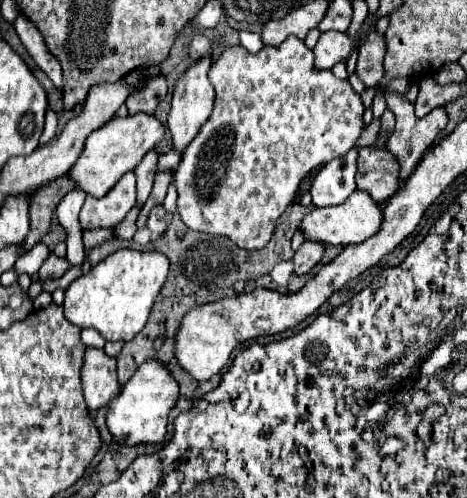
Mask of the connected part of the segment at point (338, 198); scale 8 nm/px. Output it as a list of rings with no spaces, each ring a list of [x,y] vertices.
[[[352,147],[346,155],[332,159],[318,171],[310,187],[312,203],[316,207],[340,205],[348,195],[356,191],[356,183],[354,183],[356,157],[358,157],[358,149]]]

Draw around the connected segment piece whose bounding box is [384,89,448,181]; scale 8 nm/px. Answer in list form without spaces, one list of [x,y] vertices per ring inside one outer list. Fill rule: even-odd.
[[[386,89],[386,95],[384,95],[384,97],[386,97],[388,109],[392,109],[392,113],[396,115],[396,127],[394,127],[394,133],[390,135],[390,139],[388,139],[388,143],[386,143],[386,149],[394,155],[394,159],[396,159],[398,165],[400,165],[400,173],[398,173],[400,181],[406,181],[408,175],[412,173],[412,169],[416,167],[418,159],[422,157],[422,153],[432,145],[432,141],[438,137],[438,133],[446,127],[448,115],[444,115],[444,107],[438,107],[438,109],[430,111],[426,117],[418,119],[418,117],[414,115],[414,105],[412,105],[408,99],[404,99],[402,95],[398,95],[396,91]]]

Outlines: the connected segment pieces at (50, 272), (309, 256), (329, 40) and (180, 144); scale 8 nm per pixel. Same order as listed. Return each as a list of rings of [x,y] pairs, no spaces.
[[[50,253],[48,259],[42,263],[38,275],[40,275],[42,281],[46,281],[46,279],[58,279],[58,277],[62,277],[66,273],[68,267],[70,267],[70,263],[66,259],[60,259],[54,253]]]
[[[302,243],[302,247],[294,255],[294,275],[306,275],[314,269],[324,253],[324,247],[318,243]]]
[[[326,31],[320,35],[314,47],[314,67],[332,69],[340,59],[348,59],[352,51],[352,39],[340,31]]]
[[[212,53],[204,55],[198,59],[192,67],[188,67],[174,85],[172,93],[172,103],[170,103],[170,113],[168,113],[168,131],[172,133],[174,147],[176,149],[186,149],[188,143],[196,137],[200,125],[208,119],[208,113],[212,111],[212,97],[214,97],[214,87],[208,81],[208,69],[212,65]]]

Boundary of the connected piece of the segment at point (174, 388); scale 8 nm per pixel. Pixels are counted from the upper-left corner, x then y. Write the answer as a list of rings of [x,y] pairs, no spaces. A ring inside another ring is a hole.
[[[144,363],[120,389],[106,411],[106,425],[112,433],[112,439],[122,445],[140,445],[140,443],[160,443],[166,437],[166,421],[170,409],[178,399],[178,383],[172,381],[172,375],[160,367],[160,363]]]

